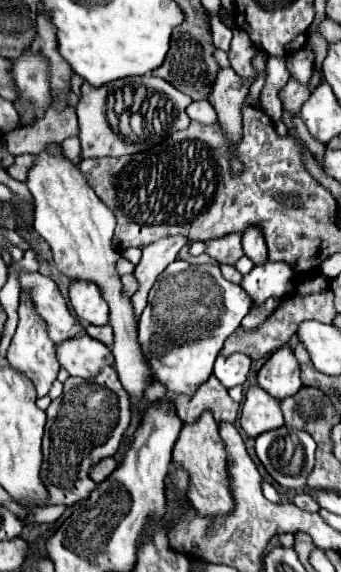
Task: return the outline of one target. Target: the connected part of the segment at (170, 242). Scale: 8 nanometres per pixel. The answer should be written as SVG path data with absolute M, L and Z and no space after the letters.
M173 236L173 238L163 238L157 240L153 244L149 244L147 248L143 248L143 256L141 262L135 266L133 276L137 278L137 292L131 296L131 304L133 304L133 312L135 318L139 320L139 316L143 314L143 308L147 306L147 294L151 290L151 286L155 284L157 276L173 262L177 260L179 250L187 244L187 240L183 236Z

